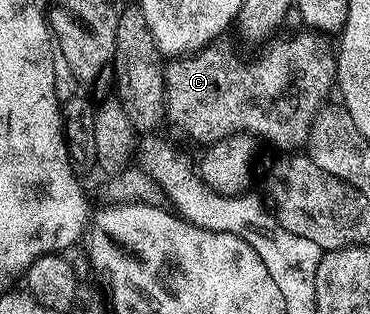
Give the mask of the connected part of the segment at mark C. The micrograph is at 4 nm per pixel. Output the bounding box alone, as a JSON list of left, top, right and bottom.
[165,31,332,151]

